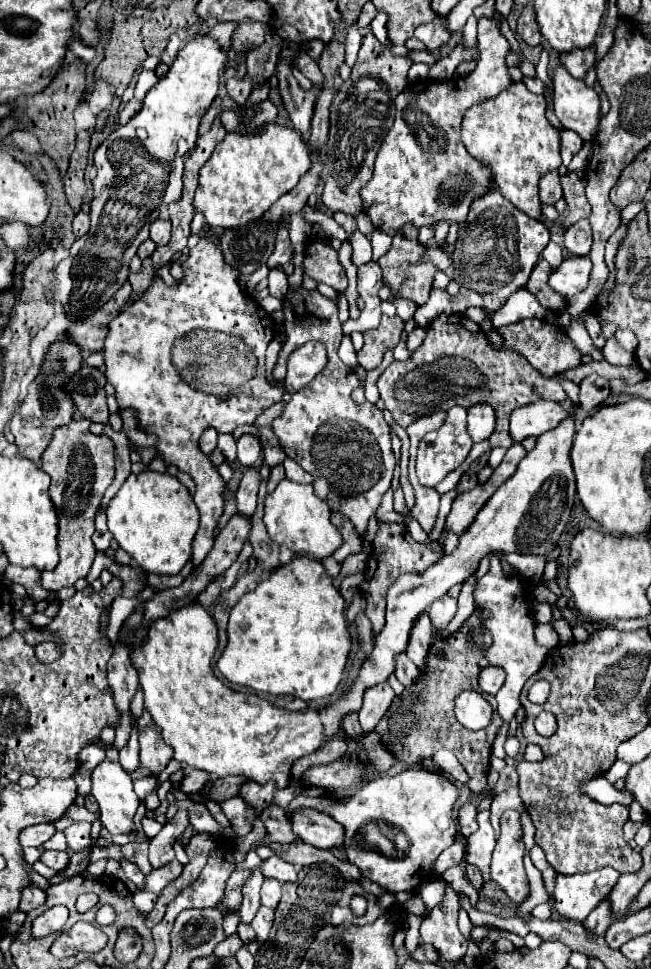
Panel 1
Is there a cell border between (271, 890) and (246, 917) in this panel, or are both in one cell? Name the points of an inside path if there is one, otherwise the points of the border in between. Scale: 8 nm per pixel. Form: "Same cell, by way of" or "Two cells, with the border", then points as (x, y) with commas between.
Two cells, with the border (262, 905), (260, 903), (260, 891), (261, 886), (264, 882), (264, 878)

